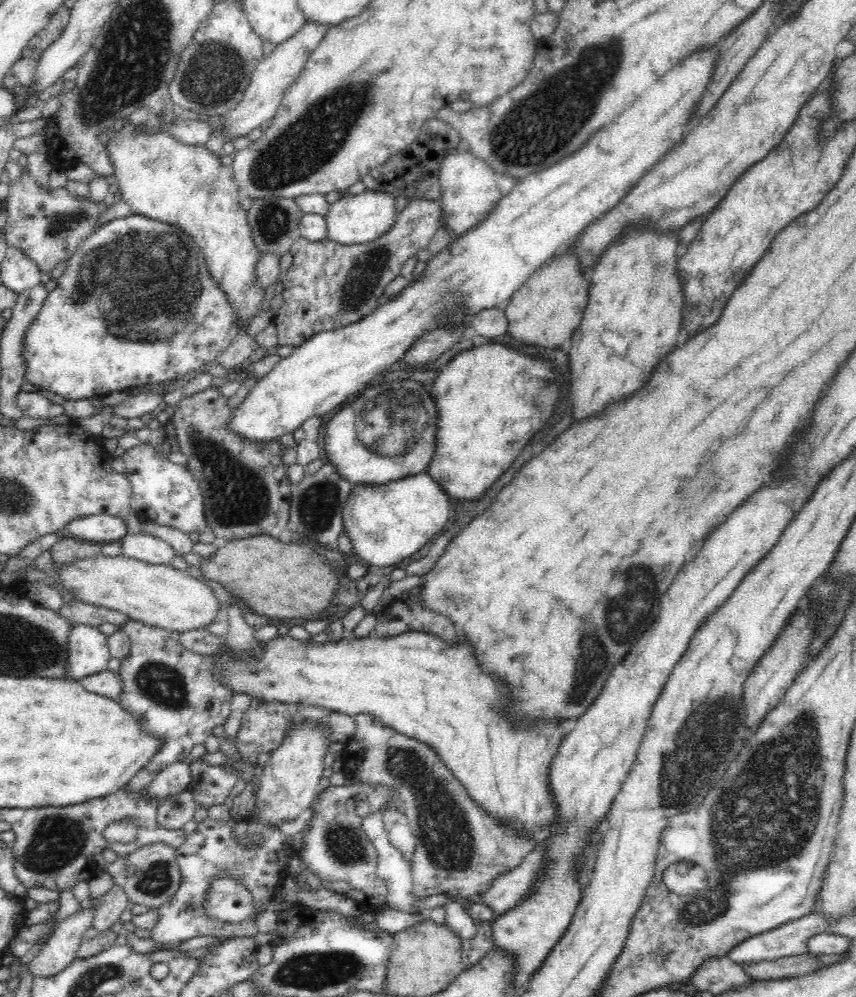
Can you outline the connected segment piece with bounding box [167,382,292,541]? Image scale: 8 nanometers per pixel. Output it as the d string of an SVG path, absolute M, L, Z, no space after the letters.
M217 382L206 390L194 392L176 404L174 415L167 424L174 432L178 448L186 456L186 466L200 486L204 504L204 518L207 529L216 538L226 540L241 539L259 534L267 534L280 538L287 529L292 494L290 479L286 472L289 464L282 461L282 455L289 446L279 439L270 442L251 442L243 438L234 428L231 419L236 408L231 408L229 398L223 396L221 383Z

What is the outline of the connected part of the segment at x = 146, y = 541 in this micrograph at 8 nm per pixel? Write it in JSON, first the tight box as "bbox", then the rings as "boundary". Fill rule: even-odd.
{"bbox":[120,532,177,565],"boundary":[[[142,532],[124,535],[120,539],[121,554],[126,558],[148,562],[149,564],[167,565],[177,554],[174,548],[158,536]]]}

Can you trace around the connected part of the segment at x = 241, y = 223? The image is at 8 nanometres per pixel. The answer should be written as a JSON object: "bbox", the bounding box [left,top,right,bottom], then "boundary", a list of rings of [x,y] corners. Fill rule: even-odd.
{"bbox":[103,121,264,323],"boundary":[[[124,121],[117,133],[109,136],[103,145],[110,156],[110,165],[114,167],[112,175],[116,178],[120,199],[127,202],[131,212],[176,225],[194,237],[194,242],[202,247],[202,254],[206,257],[206,264],[214,281],[218,282],[226,297],[232,301],[234,309],[238,311],[238,323],[258,314],[258,305],[264,290],[255,285],[253,276],[256,261],[261,254],[255,249],[250,235],[247,210],[240,205],[238,185],[231,170],[222,164],[221,156],[212,153],[206,144],[184,144],[170,133],[167,126],[162,126],[162,130],[146,130],[132,121]]]}

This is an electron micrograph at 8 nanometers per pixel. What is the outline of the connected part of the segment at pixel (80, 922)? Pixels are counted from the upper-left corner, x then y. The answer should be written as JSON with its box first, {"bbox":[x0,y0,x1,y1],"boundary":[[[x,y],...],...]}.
{"bbox":[25,903,95,979],"boundary":[[[85,903],[81,910],[62,920],[25,970],[35,979],[42,979],[53,977],[66,968],[75,959],[84,933],[93,926],[94,918],[95,908]]]}

